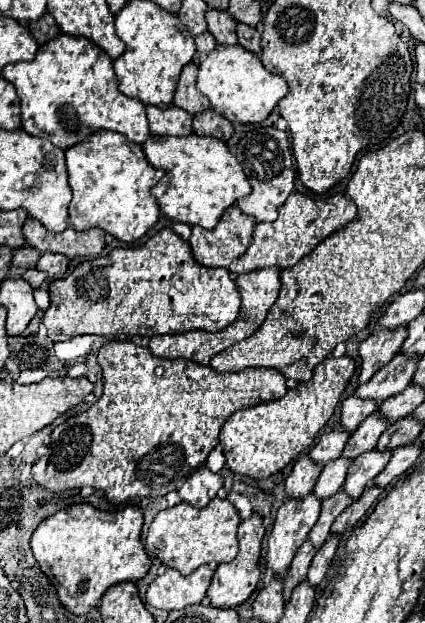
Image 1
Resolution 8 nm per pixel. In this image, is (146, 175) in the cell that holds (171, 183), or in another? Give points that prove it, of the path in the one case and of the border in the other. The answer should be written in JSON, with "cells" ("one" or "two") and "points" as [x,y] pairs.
{"cells":"two","points":[[142,146],[149,165],[162,172],[162,178],[160,178],[160,181],[150,192],[157,200],[161,214]]}

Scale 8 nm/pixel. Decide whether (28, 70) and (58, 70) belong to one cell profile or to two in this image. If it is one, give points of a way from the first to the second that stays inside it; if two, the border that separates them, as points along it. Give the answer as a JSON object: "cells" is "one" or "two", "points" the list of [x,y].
{"cells":"one","points":[[43,66]]}

